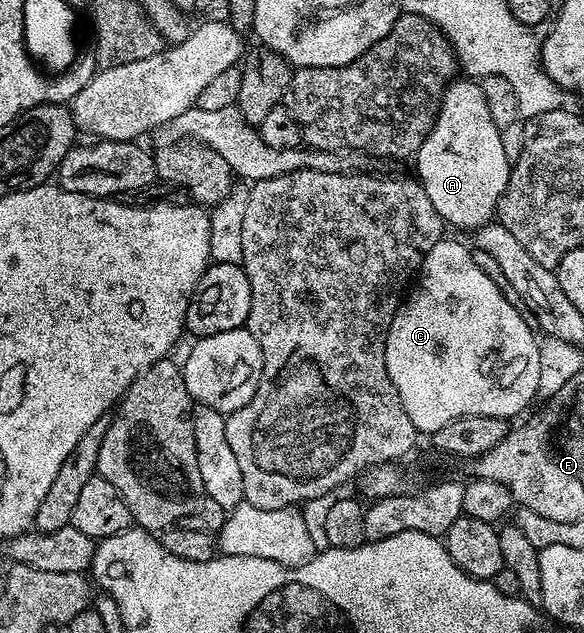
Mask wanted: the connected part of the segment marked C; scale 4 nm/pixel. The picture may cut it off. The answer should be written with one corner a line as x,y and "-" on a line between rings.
433,241
429,245
428,252
424,256
424,262
419,268
418,277
414,282
415,286
416,291
412,295
409,293
401,301
396,314
392,317
392,323
386,328
384,335
384,355
386,356
386,368
388,369
390,380
394,384
394,388
398,392
398,396
402,400
402,404
406,408
406,412
416,426
417,431
424,432
425,430
425,432
431,432
437,430
446,424
450,424
450,420
464,418
467,414
481,414
482,416
490,416
491,418
512,420
515,414
522,413
531,404
532,397
536,398
538,394
539,352
541,343
538,339
536,340
537,335
533,330
526,328
526,323
522,321
522,316
518,316
518,312
514,312
514,308
510,308
510,304
506,304
506,300
502,296
498,284
494,284
494,280
490,280
490,276
486,276
486,272
482,272
482,268
478,268
478,264
474,264
472,250
469,247
464,247
460,242
435,243

